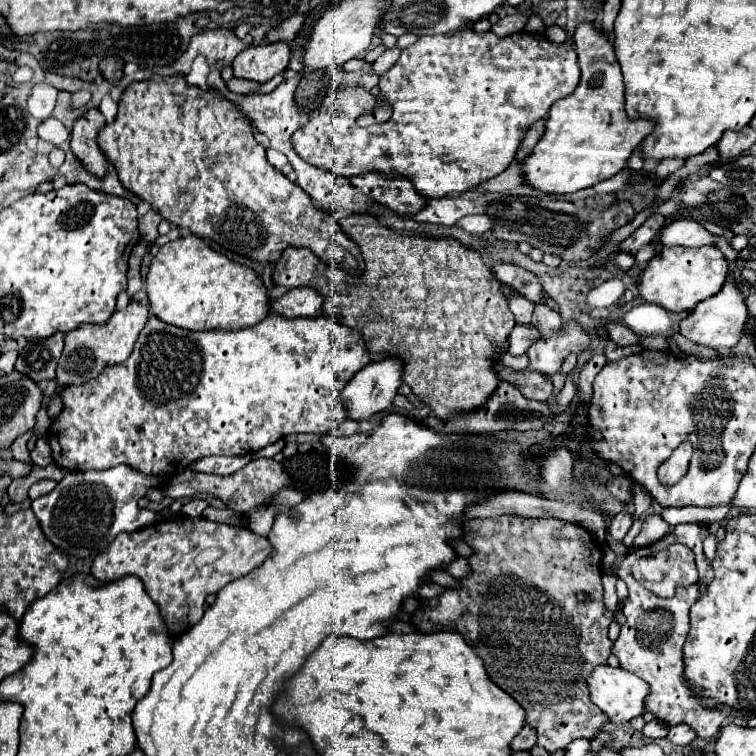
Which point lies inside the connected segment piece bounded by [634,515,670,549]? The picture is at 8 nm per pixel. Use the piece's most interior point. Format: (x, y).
(654, 527)

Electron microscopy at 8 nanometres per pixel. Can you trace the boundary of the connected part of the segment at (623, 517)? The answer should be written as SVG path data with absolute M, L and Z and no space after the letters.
M622 511L620 515L612 517L612 521L608 525L608 533L610 533L610 537L614 541L622 541L624 535L626 535L626 531L630 529L630 525L632 525L632 515L628 511Z

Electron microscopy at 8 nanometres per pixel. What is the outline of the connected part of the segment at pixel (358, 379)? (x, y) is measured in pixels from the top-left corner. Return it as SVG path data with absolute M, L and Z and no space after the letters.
M386 359L368 363L360 369L342 391L346 419L362 421L390 407L402 383L402 361Z

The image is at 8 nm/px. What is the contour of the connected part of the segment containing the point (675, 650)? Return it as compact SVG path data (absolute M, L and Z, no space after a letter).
M636 549L618 565L616 575L628 585L628 597L622 601L622 613L626 623L620 629L620 637L612 647L612 653L618 657L620 667L642 677L650 685L650 693L646 695L646 711L650 711L656 719L664 721L666 725L684 723L696 731L702 739L712 739L720 731L720 723L730 715L730 707L716 707L704 709L702 701L694 697L692 689L684 679L684 659L682 659L682 645L690 631L690 607L700 595L698 585L678 589L674 597L658 597L648 589L640 587L640 583L632 577L630 565L638 555Z

